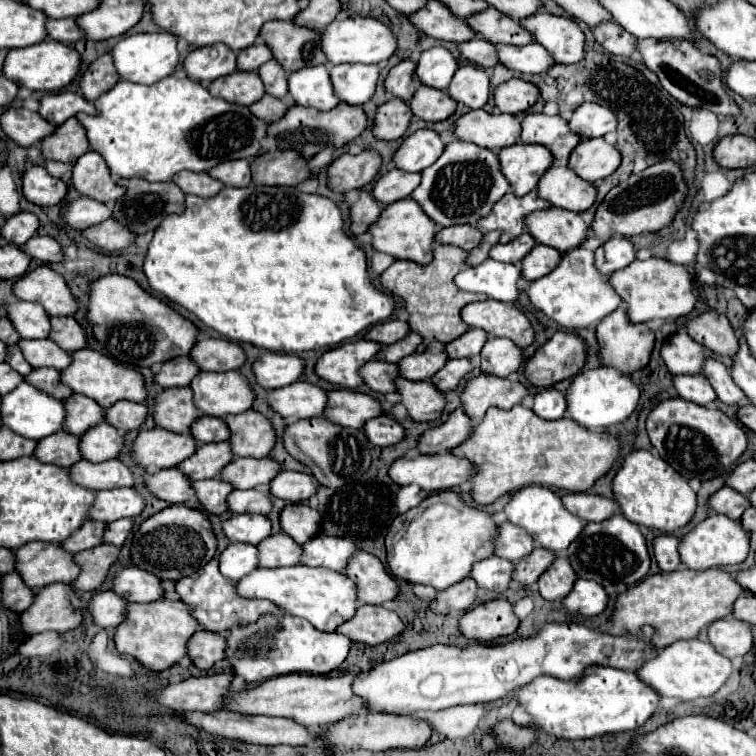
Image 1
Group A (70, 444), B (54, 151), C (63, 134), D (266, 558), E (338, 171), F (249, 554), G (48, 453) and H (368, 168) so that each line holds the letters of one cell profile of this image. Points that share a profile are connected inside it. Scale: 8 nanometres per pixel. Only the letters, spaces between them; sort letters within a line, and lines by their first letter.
A G
B C
D
E H
F

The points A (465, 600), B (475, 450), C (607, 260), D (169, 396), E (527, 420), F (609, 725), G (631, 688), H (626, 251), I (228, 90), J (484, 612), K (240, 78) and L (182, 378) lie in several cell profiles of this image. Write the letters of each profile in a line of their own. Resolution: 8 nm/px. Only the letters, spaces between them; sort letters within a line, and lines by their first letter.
A
B E
C H
D
F G
I K
J
L

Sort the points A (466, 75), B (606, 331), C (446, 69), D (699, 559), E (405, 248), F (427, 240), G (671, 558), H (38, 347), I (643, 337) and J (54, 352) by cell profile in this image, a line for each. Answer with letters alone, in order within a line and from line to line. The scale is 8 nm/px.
A
B I
C
D
E F
G
H J

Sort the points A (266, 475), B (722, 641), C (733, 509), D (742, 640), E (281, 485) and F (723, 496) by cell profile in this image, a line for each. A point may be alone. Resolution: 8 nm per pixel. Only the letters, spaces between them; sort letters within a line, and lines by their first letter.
A
B D
C F
E

